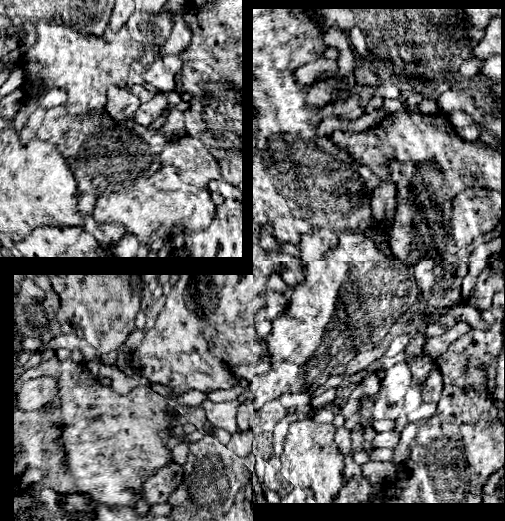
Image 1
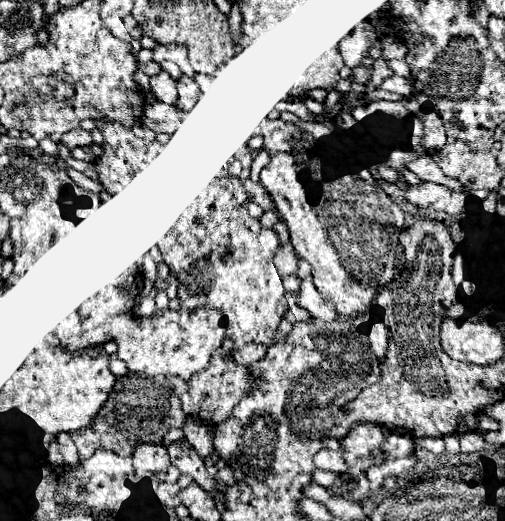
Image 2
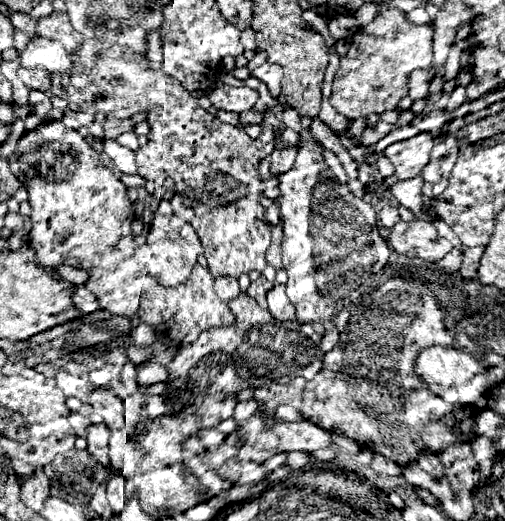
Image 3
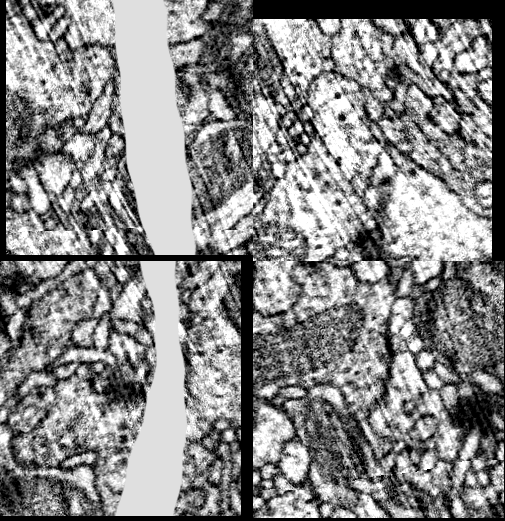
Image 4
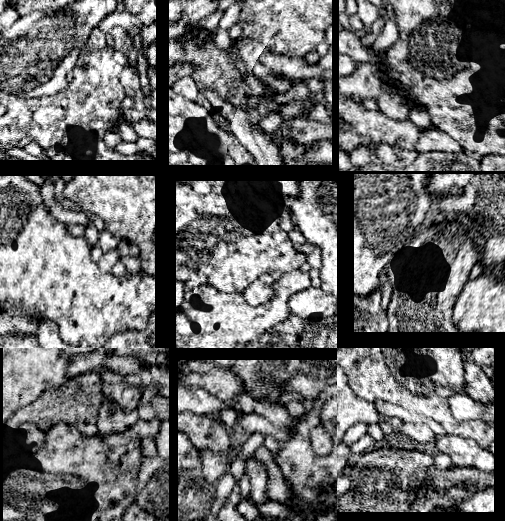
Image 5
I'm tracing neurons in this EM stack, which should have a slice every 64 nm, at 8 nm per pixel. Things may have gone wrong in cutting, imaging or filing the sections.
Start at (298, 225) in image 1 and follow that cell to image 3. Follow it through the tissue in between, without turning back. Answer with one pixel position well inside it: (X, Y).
(258, 291)

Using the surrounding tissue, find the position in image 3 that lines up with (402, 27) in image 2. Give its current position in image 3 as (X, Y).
(476, 58)

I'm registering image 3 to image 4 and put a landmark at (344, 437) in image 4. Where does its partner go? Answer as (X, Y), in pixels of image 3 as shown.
(275, 361)

